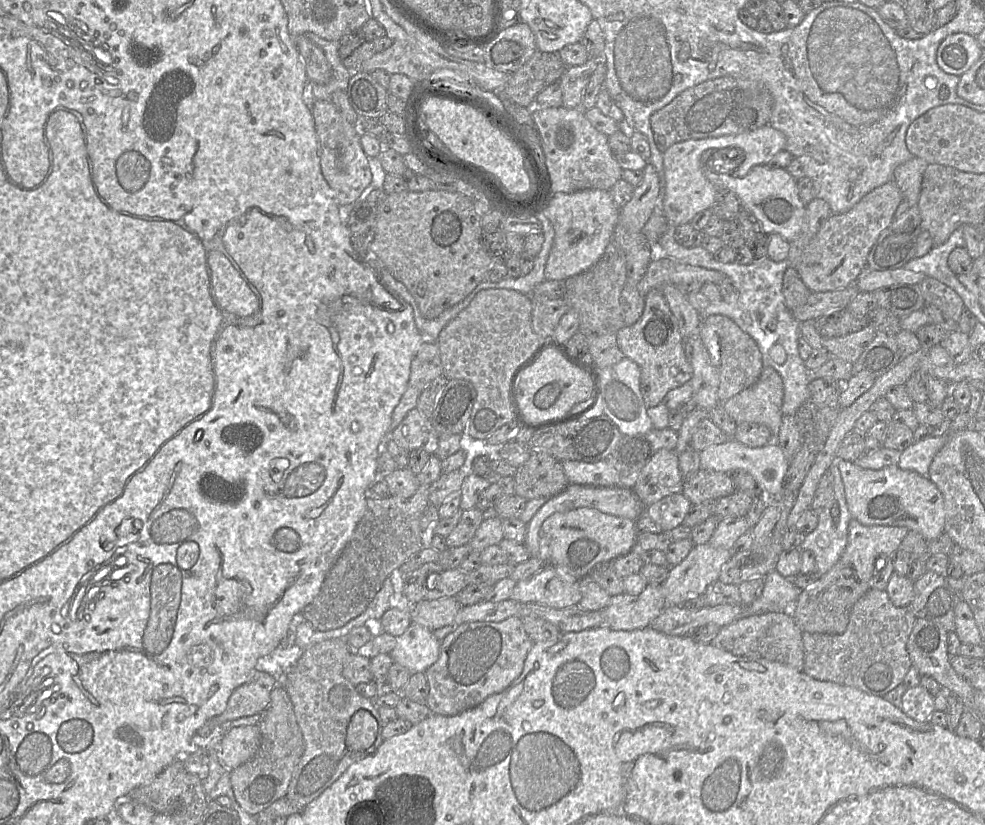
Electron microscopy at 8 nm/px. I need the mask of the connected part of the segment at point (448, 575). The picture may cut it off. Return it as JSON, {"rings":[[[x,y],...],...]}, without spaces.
{"rings":[[[460,569],[432,573],[424,582],[424,597],[426,600],[454,597],[466,586],[466,574]]]}

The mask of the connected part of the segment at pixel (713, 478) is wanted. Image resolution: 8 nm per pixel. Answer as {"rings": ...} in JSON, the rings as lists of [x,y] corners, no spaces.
{"rings":[[[700,468],[684,480],[682,493],[692,503],[715,502],[736,490],[732,475]]]}

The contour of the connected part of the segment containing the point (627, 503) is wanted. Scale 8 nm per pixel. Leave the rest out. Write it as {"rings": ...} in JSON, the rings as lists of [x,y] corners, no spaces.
{"rings":[[[582,484],[573,485],[564,494],[546,501],[546,503],[535,513],[530,522],[527,524],[524,545],[529,551],[531,557],[537,557],[539,555],[540,528],[543,522],[556,512],[565,512],[581,507],[595,508],[607,514],[625,517],[632,520],[638,519],[639,514],[643,514],[646,510],[646,507],[635,494],[633,488],[625,488],[622,486],[601,487],[586,486]]]}

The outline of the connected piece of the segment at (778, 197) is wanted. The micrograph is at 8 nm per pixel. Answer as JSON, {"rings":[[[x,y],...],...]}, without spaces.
{"rings":[[[766,164],[753,166],[744,177],[736,177],[733,171],[724,170],[721,174],[714,169],[716,174],[710,173],[710,169],[704,171],[709,181],[720,191],[734,193],[743,209],[749,210],[760,222],[762,230],[767,234],[778,234],[787,242],[794,240],[801,229],[806,206],[801,202],[797,180],[786,169],[770,168]]]}

